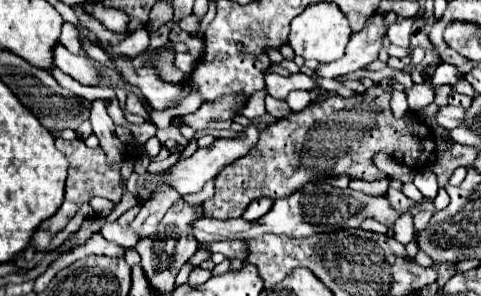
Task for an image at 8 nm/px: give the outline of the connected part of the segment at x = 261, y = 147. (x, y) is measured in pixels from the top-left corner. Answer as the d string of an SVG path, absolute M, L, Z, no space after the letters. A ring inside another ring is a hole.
M370 87L368 91L354 95L350 99L344 97L328 97L324 101L314 101L306 109L298 113L288 113L286 117L278 119L274 125L268 129L260 131L258 145L244 157L236 159L232 165L224 167L220 175L216 177L216 195L212 199L212 217L214 219L232 219L240 217L244 209L248 207L250 201L258 197L270 197L278 199L284 195L290 195L290 191L300 189L304 183L318 183L326 177L336 177L336 175L348 175L350 179L364 179L364 181L376 181L384 179L384 173L374 165L374 153L384 151L392 159L418 169L420 165L424 167L430 159L430 155L436 149L436 141L430 135L430 129L416 117L402 117L394 119L390 113L390 93L392 89L382 89L382 87Z

